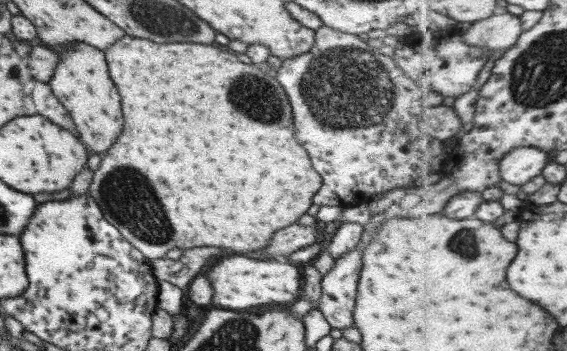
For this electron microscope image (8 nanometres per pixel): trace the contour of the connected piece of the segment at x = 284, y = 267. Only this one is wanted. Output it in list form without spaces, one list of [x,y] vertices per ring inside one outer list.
[[[230,256],[218,260],[206,272],[212,288],[214,298],[212,304],[228,310],[248,310],[252,306],[291,306],[300,296],[302,290],[302,275],[300,270],[290,263],[277,260],[252,260],[246,256]]]

